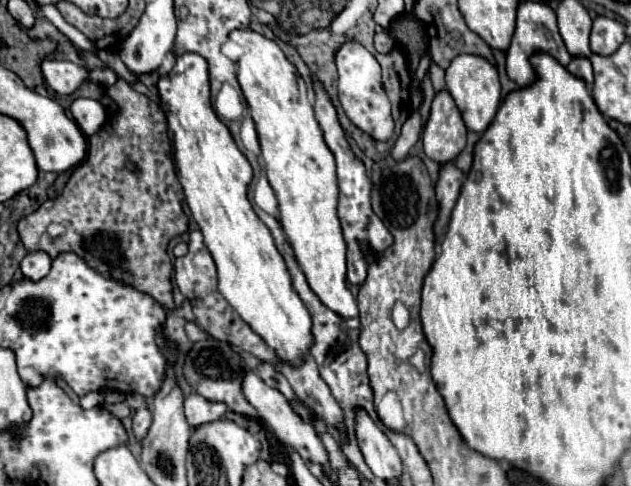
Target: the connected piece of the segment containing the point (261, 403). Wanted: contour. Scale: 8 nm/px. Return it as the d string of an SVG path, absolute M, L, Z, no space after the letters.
M246 368L246 372L244 372L244 380L242 380L242 392L244 392L246 400L256 408L258 418L260 418L260 420L272 430L272 434L274 434L280 442L288 444L288 446L290 446L292 450L296 450L300 456L308 456L310 462L316 462L316 464L328 466L326 448L324 448L324 444L320 442L320 438L316 436L314 428L312 428L310 424L306 424L298 414L292 412L290 404L286 402L286 398L284 398L278 390L266 386L266 384L264 384L264 382L262 382L252 370Z

